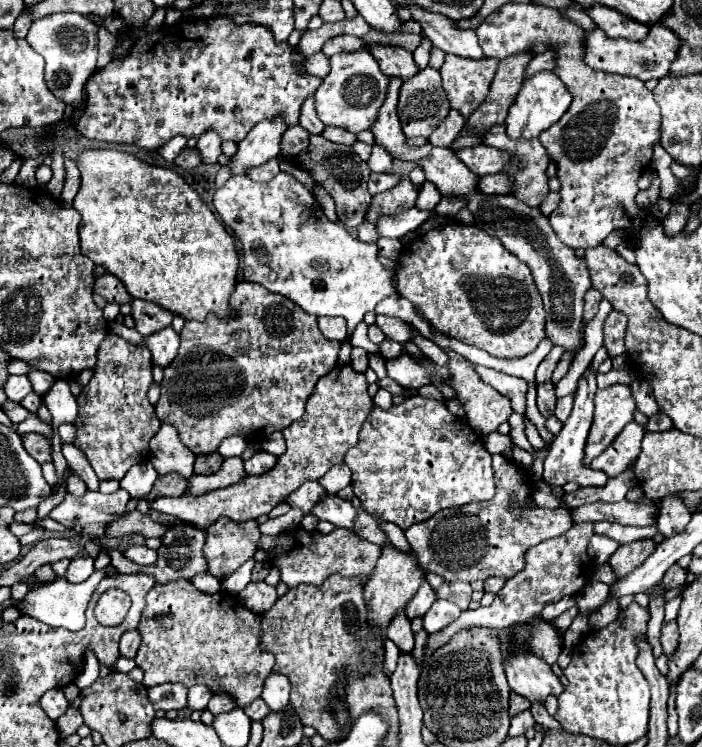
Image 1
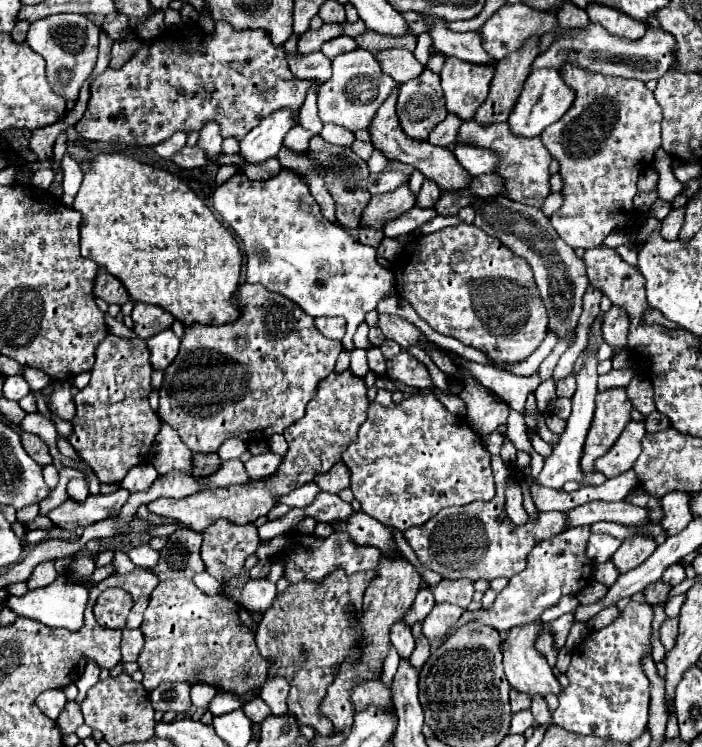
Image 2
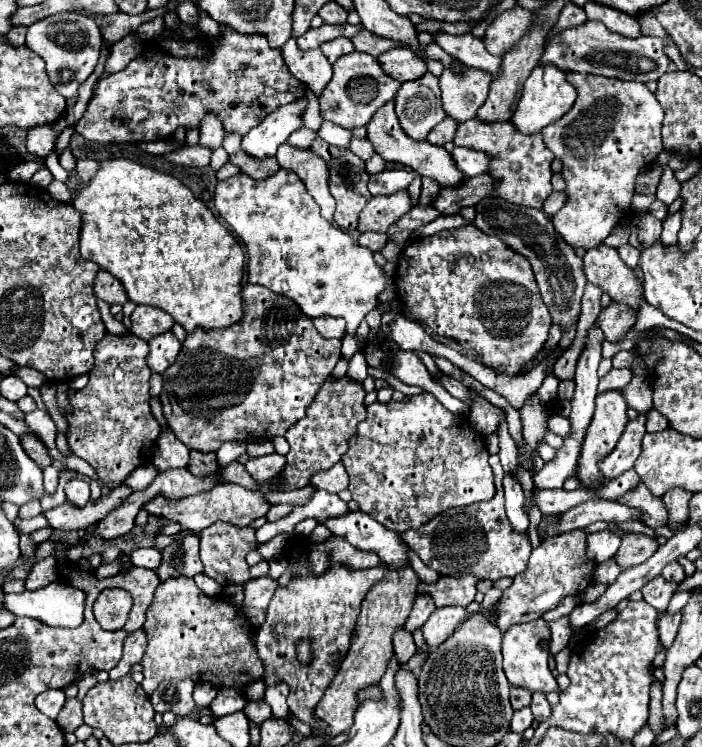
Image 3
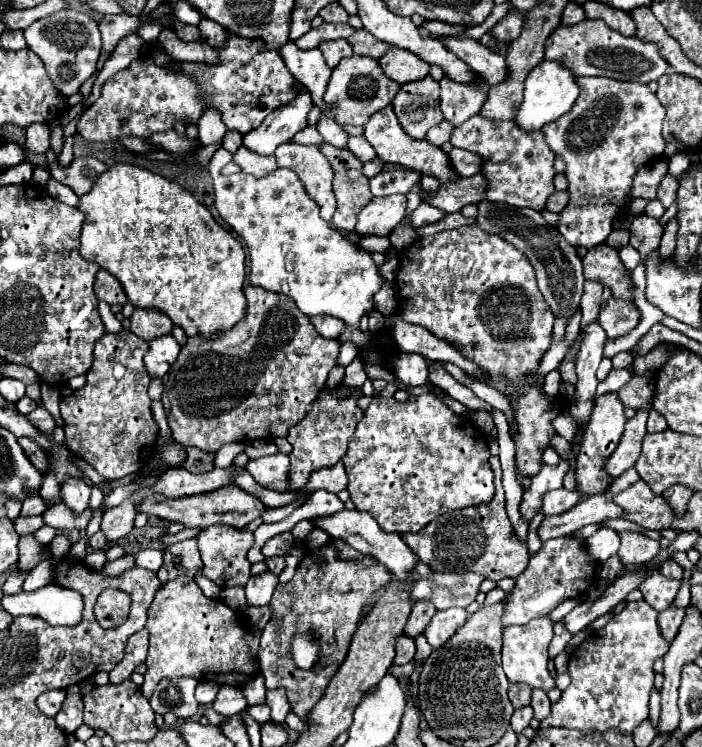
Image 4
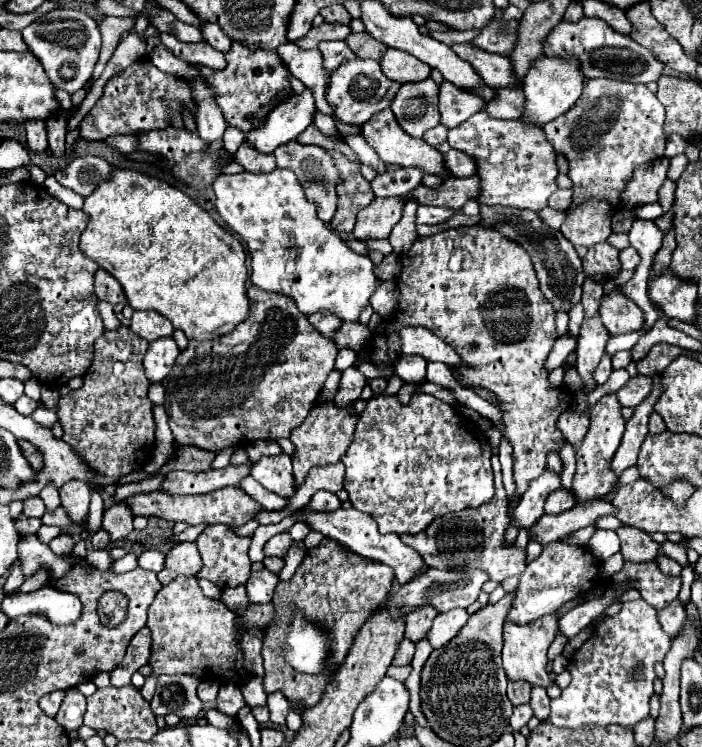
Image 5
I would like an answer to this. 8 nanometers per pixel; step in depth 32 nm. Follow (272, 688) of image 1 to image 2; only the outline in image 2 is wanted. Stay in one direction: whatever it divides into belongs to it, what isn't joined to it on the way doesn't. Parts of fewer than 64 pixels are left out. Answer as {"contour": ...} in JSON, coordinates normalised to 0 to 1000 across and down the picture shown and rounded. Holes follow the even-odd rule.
{"contour":[[[405,908],[379,910],[373,918],[373,937],[387,948],[390,959],[405,959],[410,953],[407,934],[410,934],[410,913]]]}

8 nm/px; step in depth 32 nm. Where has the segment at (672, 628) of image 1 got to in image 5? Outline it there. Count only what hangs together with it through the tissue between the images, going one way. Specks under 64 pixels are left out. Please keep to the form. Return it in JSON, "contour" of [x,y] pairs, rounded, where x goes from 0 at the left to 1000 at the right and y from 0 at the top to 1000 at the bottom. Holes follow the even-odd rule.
{"contour":[[[963,801],[957,803],[957,809],[946,811],[937,817],[937,830],[943,835],[943,841],[954,849],[963,851],[963,846],[972,841],[974,830],[977,830],[977,819],[974,819],[974,809]]]}

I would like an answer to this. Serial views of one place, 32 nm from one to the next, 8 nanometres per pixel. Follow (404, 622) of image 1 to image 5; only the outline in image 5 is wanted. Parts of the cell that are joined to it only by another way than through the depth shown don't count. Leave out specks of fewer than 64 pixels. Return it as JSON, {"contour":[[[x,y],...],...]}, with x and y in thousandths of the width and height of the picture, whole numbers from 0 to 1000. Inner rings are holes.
{"contour":[[[573,857],[558,889],[561,892],[578,892],[578,889],[587,886],[587,878],[590,878],[590,862],[584,857]]]}

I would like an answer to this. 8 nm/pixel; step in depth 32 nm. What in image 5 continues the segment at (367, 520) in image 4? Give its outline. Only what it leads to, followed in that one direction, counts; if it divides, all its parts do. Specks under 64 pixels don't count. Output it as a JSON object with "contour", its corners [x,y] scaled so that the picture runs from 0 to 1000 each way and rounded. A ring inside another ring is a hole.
{"contour":[[[484,680],[479,685],[427,685],[425,696],[436,699],[442,704],[442,710],[450,710],[450,712],[479,723],[481,728],[493,731],[496,736],[501,736],[501,739],[507,739],[513,744],[556,755],[561,760],[561,766],[564,766],[564,776],[567,776],[570,784],[581,782],[587,774],[593,774],[607,760],[604,750],[595,744],[595,739],[590,734],[573,728],[567,715],[541,715],[536,696],[530,696],[530,691],[524,691],[524,688],[513,685],[513,683]]]}

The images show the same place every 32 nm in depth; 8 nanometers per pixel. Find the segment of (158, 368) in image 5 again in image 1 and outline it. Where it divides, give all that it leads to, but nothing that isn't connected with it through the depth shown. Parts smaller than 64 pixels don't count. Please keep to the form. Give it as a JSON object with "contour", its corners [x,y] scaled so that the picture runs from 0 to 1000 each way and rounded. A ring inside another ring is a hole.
{"contour":[[[239,436],[239,439],[234,439],[231,444],[222,444],[222,447],[211,450],[211,452],[205,455],[205,461],[208,461],[208,466],[217,471],[217,487],[219,487],[219,490],[228,490],[228,493],[236,493],[236,490],[248,482],[251,471],[254,471],[256,452],[254,452],[254,447]]]}

